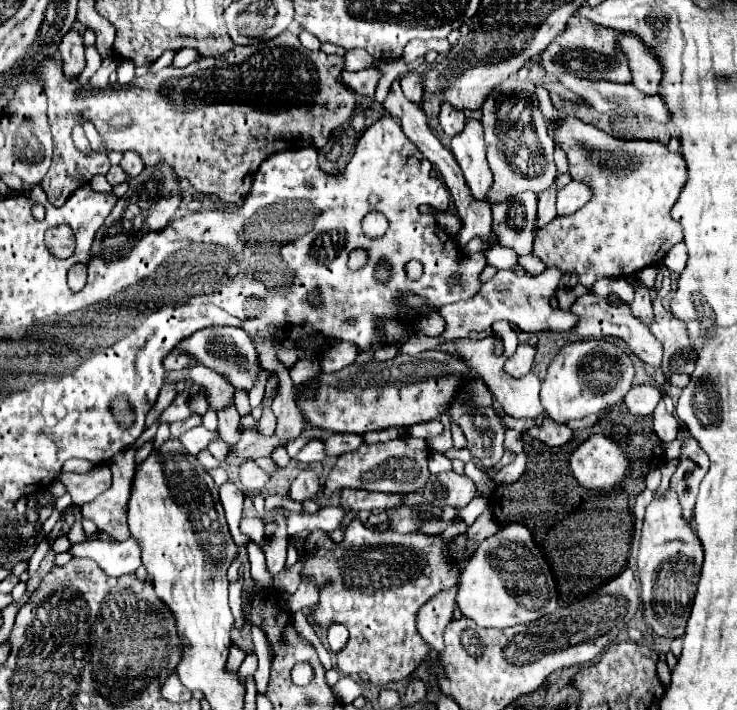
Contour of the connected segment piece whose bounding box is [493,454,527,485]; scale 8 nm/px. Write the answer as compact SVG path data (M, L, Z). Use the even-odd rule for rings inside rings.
M525 454L517 456L511 464L507 464L501 472L497 472L494 475L493 479L496 485L511 484L511 482L518 480L519 476L523 474L523 470L525 470L525 462L527 462L527 456Z

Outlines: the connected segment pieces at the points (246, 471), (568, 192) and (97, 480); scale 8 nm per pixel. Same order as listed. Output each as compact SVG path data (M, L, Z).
M245 462L239 470L239 480L241 480L241 490L245 494L253 496L267 486L269 476L255 462Z
M569 182L565 188L561 188L557 192L557 214L559 216L569 216L571 212L577 212L583 204L587 204L591 200L593 192L589 186L585 186L583 182Z
M99 464L99 466L93 466L85 474L67 472L59 480L71 494L73 504L81 506L85 502L95 500L95 496L99 496L101 492L105 492L111 486L111 468L107 464Z

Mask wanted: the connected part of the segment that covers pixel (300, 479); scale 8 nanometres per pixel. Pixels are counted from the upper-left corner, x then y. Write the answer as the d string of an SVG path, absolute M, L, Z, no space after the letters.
M305 470L305 472L299 472L299 476L293 480L289 496L297 502L313 500L321 492L321 488L323 488L323 484L317 478L317 474L311 470Z

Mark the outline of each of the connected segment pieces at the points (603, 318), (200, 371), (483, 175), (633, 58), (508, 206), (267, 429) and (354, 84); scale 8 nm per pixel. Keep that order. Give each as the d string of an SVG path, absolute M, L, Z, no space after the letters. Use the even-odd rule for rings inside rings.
M585 294L581 296L573 306L571 306L571 312L575 312L579 316L579 324L571 330L579 336L585 336L585 338L605 338L605 336L617 336L621 338L629 348L633 348L633 354L637 358L641 358L645 364L651 364L653 368L661 368L661 356L663 356L663 344L651 334L651 330L639 322L633 314L631 314L631 308L627 302L619 302L617 306L611 306L607 296L605 298L599 298L599 296L593 296L593 294Z
M199 363L188 369L168 372L165 383L177 383L188 378L197 384L204 385L212 410L223 410L223 408L234 404L234 388L215 371Z
M467 120L461 134L451 140L453 156L465 176L465 182L475 200L487 200L487 192L491 190L493 176L485 158L485 142L483 142L483 126L479 120Z
M623 32L617 38L617 46L629 60L631 84L645 94L659 94L663 66L659 64L657 56L647 50L643 40L633 32Z
M521 192L509 202L493 204L493 228L497 244L513 248L517 254L529 254L533 248L533 224L537 214L537 194Z
M271 404L263 406L263 418L257 424L258 432L261 434L273 434L275 432L275 414L271 410Z
M365 68L359 72L347 72L345 70L341 74L341 78L343 78L343 84L347 88L351 88L353 92L363 94L363 96L373 96L377 80L379 80L379 70L377 68Z

